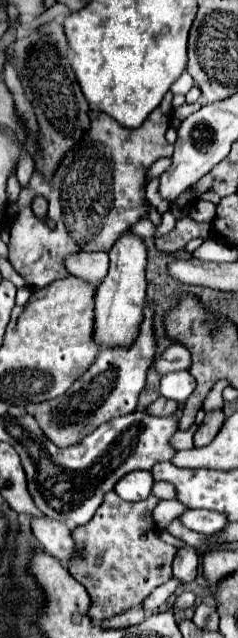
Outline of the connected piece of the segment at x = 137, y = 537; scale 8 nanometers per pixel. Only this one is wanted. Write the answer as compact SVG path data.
M107 493L107 499L103 499L93 519L71 531L77 555L67 561L67 569L91 597L91 607L87 609L89 619L101 621L121 615L123 611L141 605L155 587L169 581L177 547L163 543L155 535L157 527L151 519L151 511L157 503L159 499L155 495L129 503L115 493Z

